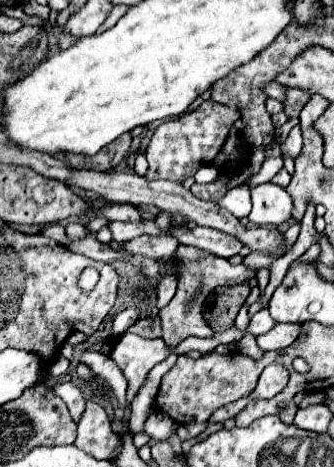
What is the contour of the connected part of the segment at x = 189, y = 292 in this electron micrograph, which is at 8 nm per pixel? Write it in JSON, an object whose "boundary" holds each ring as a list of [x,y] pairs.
{"boundary":[[[179,245],[177,247],[177,257],[179,257],[179,287],[175,297],[169,301],[167,307],[163,307],[159,311],[161,323],[163,323],[163,339],[167,345],[175,347],[179,341],[183,341],[189,335],[197,335],[197,337],[213,337],[215,333],[205,325],[203,317],[201,317],[201,305],[205,301],[205,297],[217,287],[217,285],[237,285],[241,281],[251,281],[255,279],[253,273],[249,273],[249,269],[245,269],[243,265],[231,265],[227,259],[217,257],[217,255],[209,255],[203,249],[197,247],[189,247],[189,245]]]}

